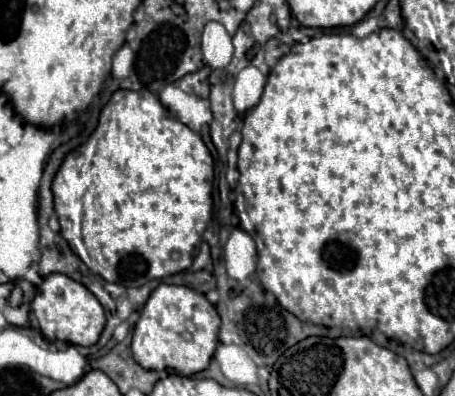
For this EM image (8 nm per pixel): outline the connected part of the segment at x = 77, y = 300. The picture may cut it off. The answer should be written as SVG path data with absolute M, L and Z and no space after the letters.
M51 273L43 279L37 287L31 309L39 319L41 333L51 341L59 339L73 345L95 345L105 327L105 313L97 297L87 287L61 273Z

